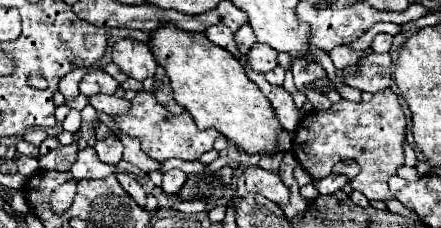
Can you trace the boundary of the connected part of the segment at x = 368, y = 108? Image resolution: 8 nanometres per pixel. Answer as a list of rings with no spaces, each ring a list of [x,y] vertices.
[[[387,88],[377,92],[369,102],[341,100],[327,112],[311,112],[301,118],[295,132],[293,152],[313,180],[321,180],[331,174],[337,162],[355,160],[361,170],[351,182],[353,190],[363,192],[367,200],[387,200],[391,198],[387,182],[397,174],[397,168],[403,166],[405,126],[399,98]]]

